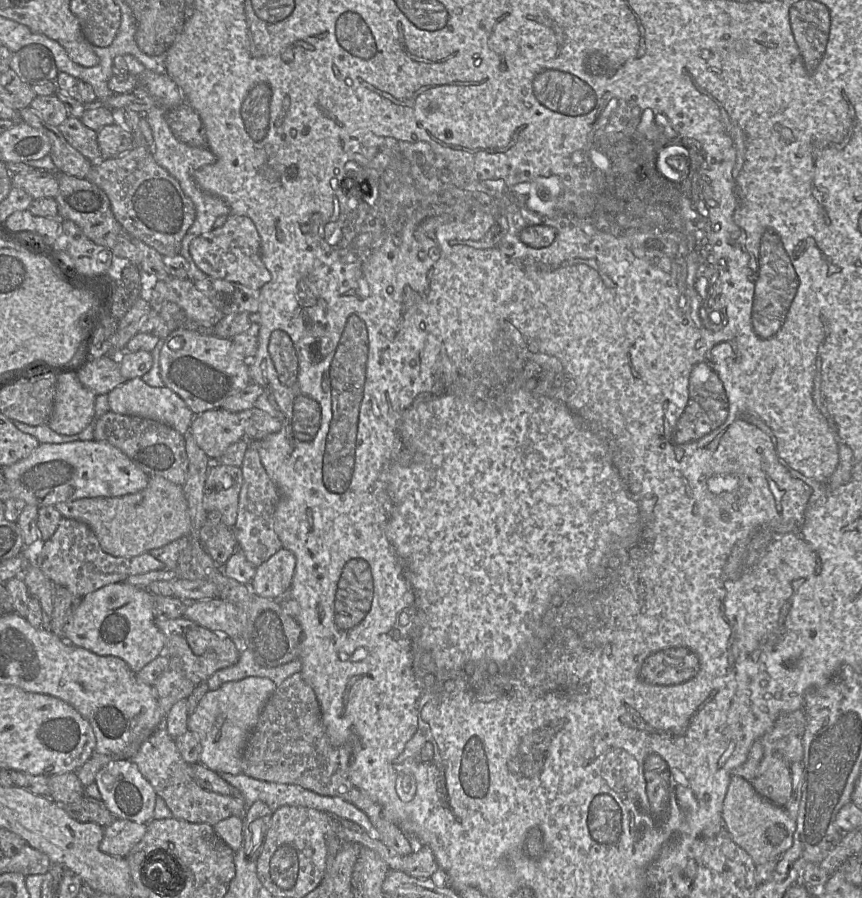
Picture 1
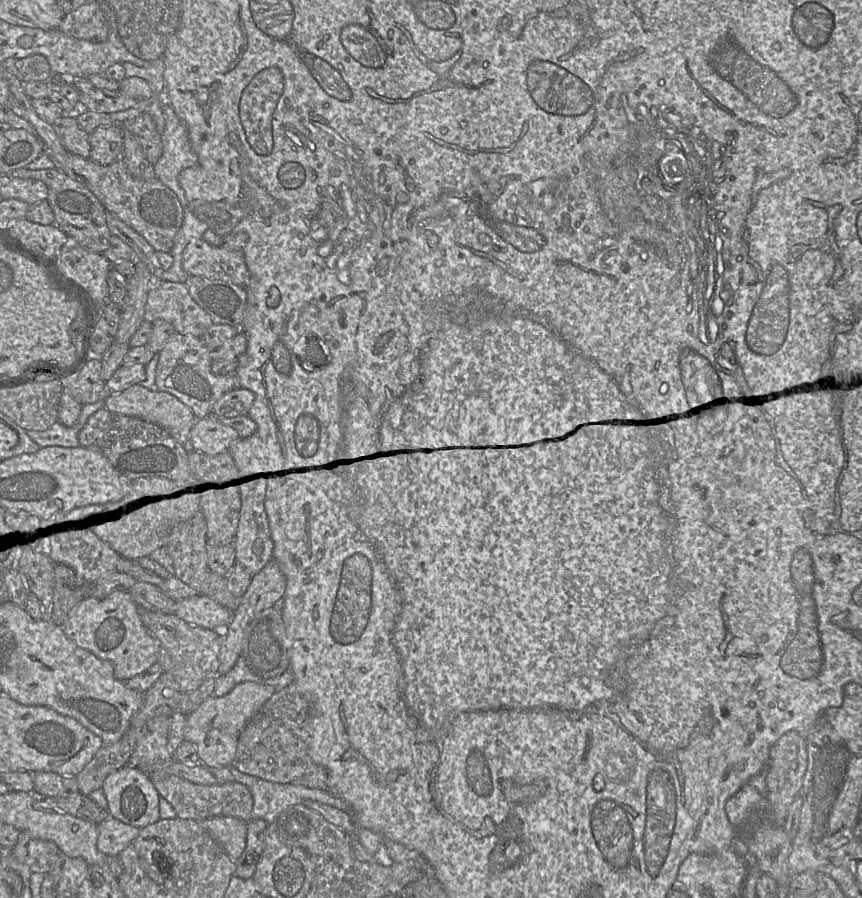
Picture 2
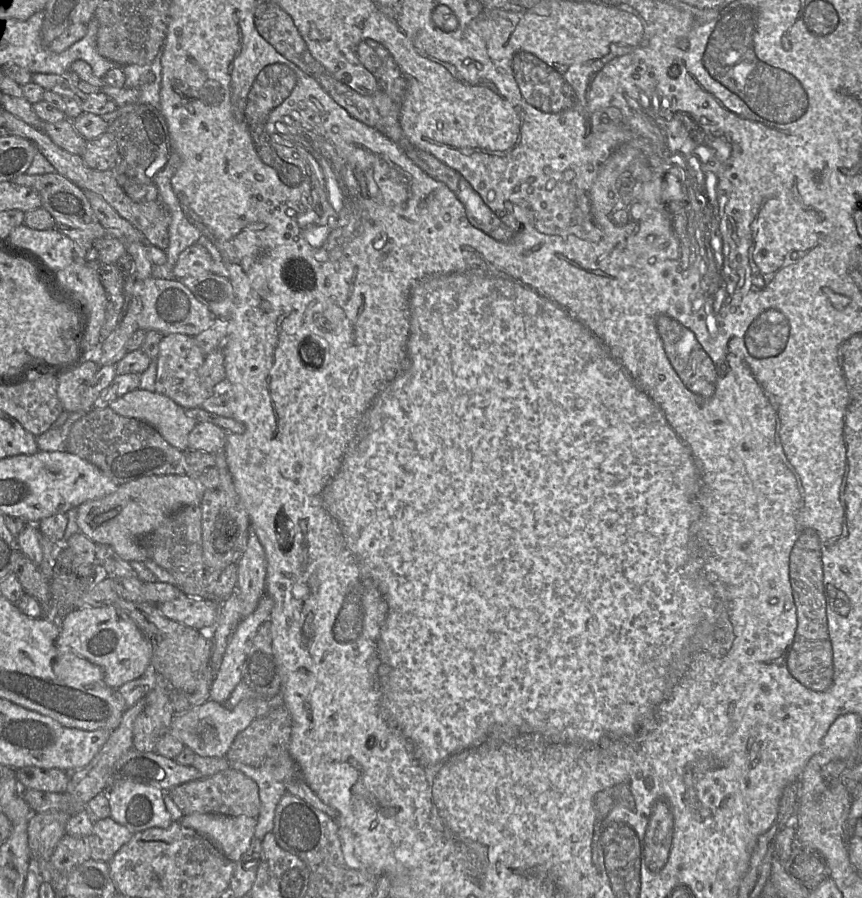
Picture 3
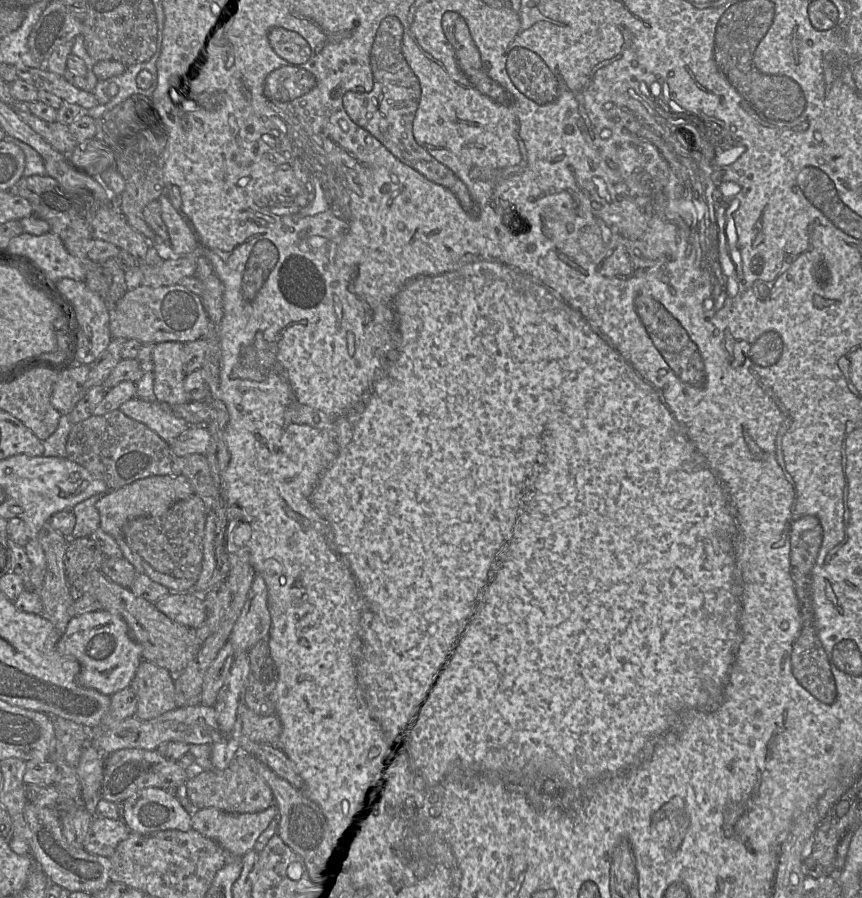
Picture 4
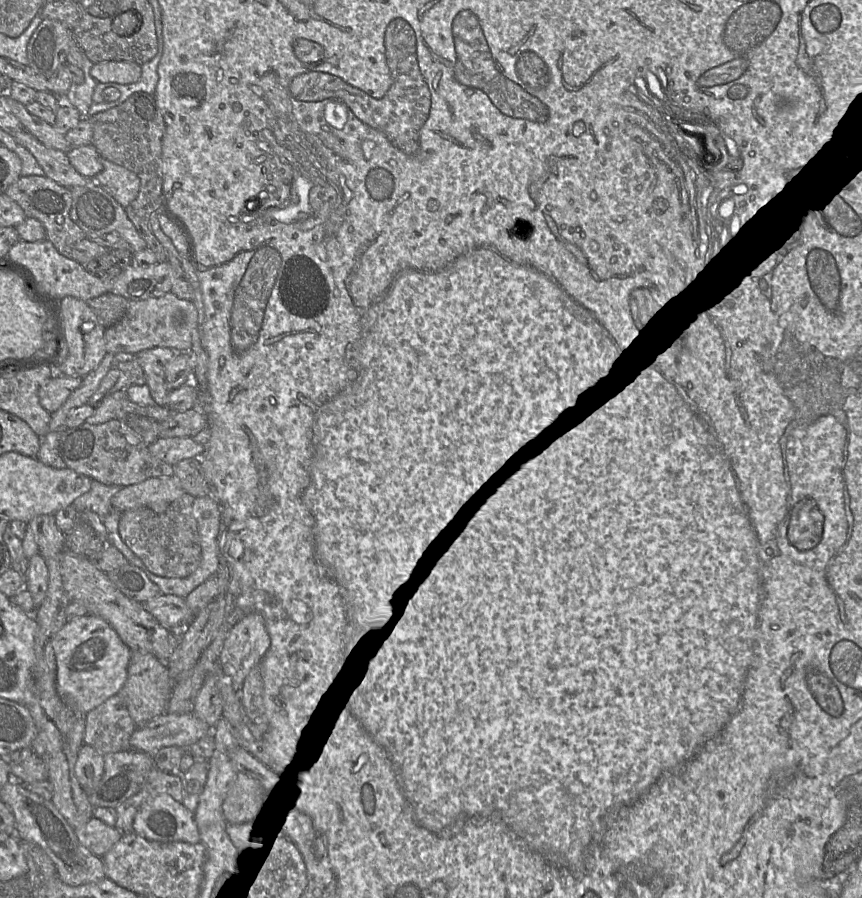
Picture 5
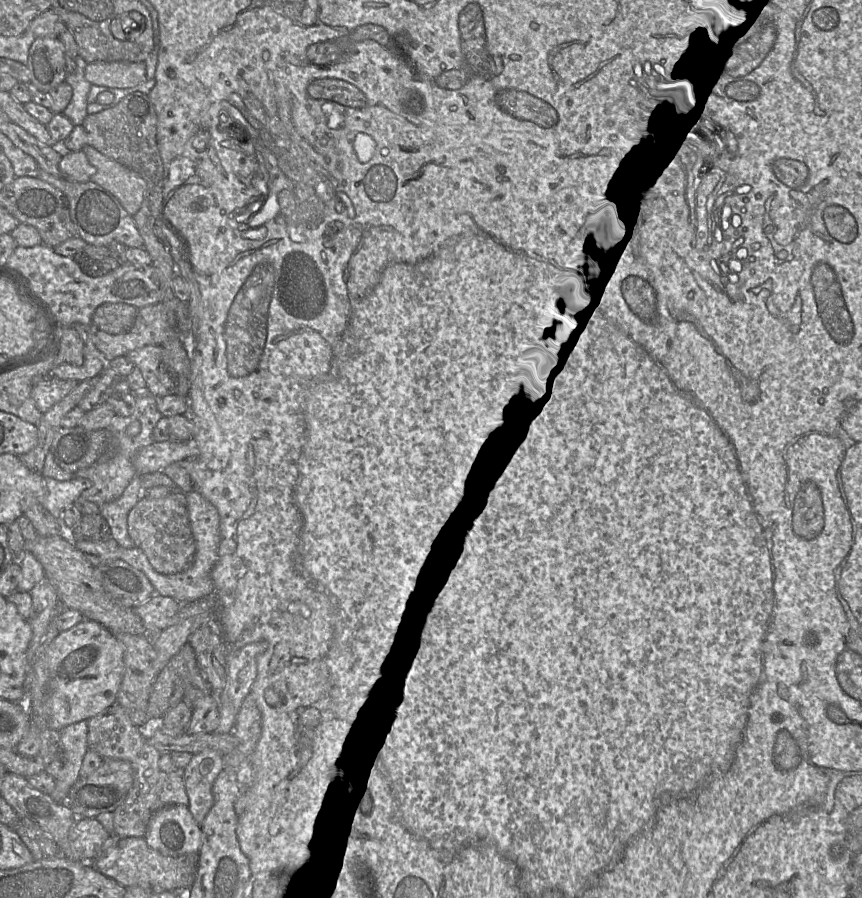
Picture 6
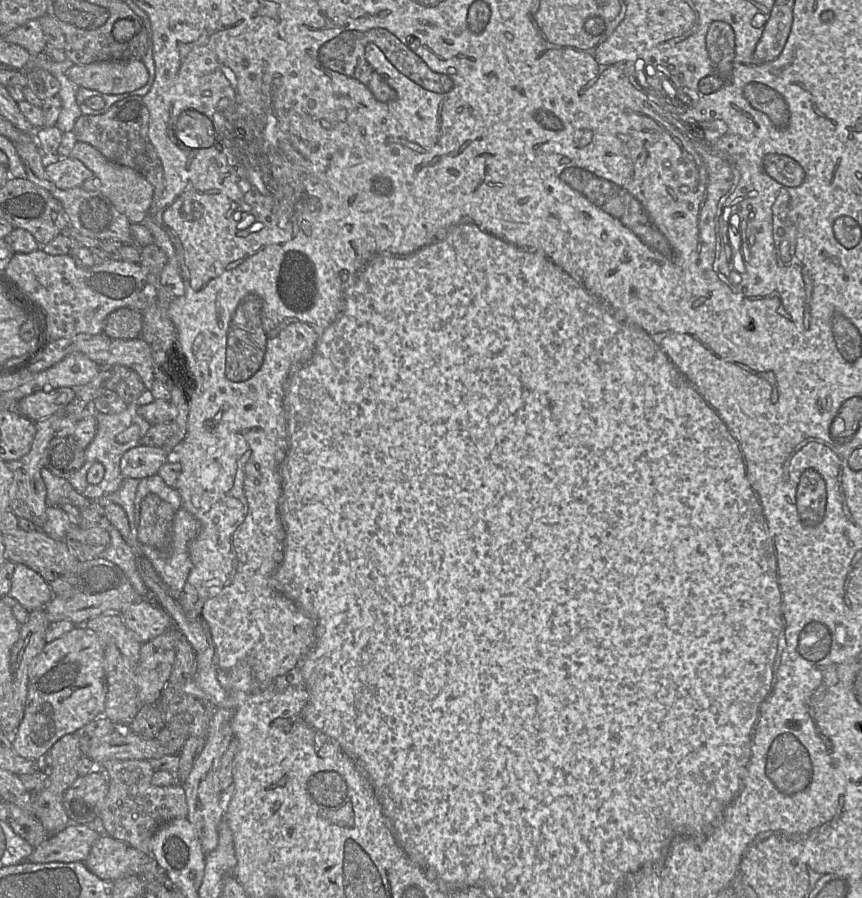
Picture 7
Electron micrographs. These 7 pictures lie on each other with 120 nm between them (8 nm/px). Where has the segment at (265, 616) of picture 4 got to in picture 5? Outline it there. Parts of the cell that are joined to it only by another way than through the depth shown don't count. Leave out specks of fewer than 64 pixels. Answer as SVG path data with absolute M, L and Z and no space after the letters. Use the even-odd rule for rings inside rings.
M249 613L244 615L229 631L219 656L219 663L224 675L232 683L233 688L240 690L243 682L249 672L259 667L259 663L270 646L270 637L268 635L265 622L258 613Z

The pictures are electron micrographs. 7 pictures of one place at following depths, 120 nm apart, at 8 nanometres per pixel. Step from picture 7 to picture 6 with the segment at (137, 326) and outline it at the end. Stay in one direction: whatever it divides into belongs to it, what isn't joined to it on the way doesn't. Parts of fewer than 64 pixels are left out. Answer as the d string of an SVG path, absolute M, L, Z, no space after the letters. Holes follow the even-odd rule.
M106 302L99 305L92 316L93 328L109 334L128 332L134 325L138 308L123 302Z

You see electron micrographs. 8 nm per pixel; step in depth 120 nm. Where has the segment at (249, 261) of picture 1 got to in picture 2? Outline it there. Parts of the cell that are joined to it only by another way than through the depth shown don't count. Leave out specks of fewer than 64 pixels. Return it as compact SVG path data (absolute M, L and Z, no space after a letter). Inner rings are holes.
M244 232L226 235L219 247L203 238L192 239L182 253L182 268L189 276L222 280L246 288L250 280L244 258L247 241Z

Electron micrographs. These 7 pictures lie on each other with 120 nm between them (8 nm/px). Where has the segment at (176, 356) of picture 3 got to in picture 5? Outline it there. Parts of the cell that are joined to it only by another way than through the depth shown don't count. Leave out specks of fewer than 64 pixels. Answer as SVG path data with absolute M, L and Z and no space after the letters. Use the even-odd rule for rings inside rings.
M154 347L135 355L145 373L153 402L160 406L168 403L169 390L165 380L165 366L177 352L168 347Z

